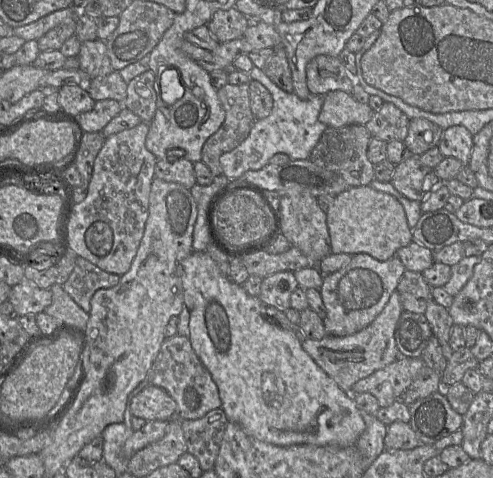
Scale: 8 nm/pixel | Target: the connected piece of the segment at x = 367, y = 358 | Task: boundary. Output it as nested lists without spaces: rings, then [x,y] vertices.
[[[394,291],[382,312],[367,327],[348,336],[326,336],[321,340],[305,339],[301,342],[304,351],[346,393],[353,385],[391,364],[398,357],[395,329],[404,311],[398,291]]]

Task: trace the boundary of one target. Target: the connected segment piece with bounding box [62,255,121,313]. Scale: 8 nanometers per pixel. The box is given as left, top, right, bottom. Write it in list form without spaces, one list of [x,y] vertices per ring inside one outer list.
[[[77,255],[73,271],[62,285],[62,288],[82,310],[89,313],[94,293],[99,289],[116,286],[120,281],[120,277],[101,270],[96,265]]]

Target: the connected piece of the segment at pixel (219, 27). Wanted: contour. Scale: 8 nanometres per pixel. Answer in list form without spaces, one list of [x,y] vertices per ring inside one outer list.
[[[235,7],[216,11],[207,23],[212,36],[225,43],[244,36],[250,25],[250,19]]]

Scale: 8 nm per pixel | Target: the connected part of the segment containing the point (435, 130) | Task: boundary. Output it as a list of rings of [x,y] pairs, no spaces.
[[[415,118],[409,122],[408,134],[403,143],[413,154],[419,156],[437,147],[443,130],[427,119]]]

